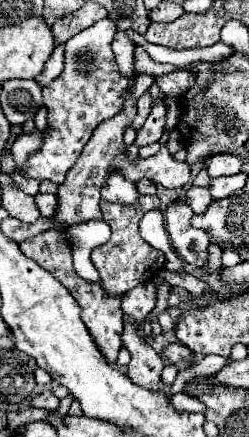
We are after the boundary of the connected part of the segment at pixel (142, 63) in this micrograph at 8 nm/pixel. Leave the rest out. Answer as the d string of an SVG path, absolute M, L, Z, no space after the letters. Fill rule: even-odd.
M136 45L134 49L134 75L142 75L142 73L148 73L152 75L154 79L160 77L160 75L166 75L166 73L172 73L172 71L178 71L182 67L176 67L176 65L162 65L162 63L156 63L150 59L150 55L144 51L144 47Z

